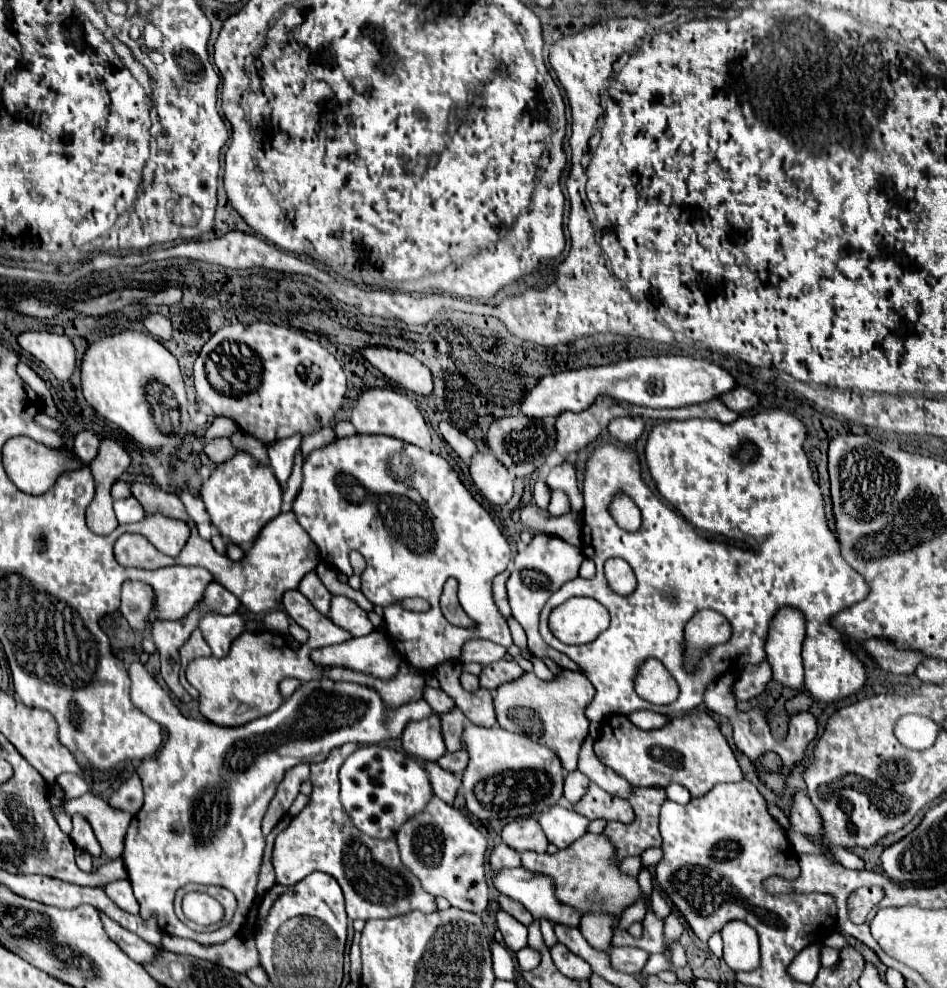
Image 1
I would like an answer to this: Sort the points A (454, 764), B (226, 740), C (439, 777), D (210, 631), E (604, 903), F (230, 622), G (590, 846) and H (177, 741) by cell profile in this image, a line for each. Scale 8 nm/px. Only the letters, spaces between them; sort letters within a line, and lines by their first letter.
A
B H
C
D F
E G

